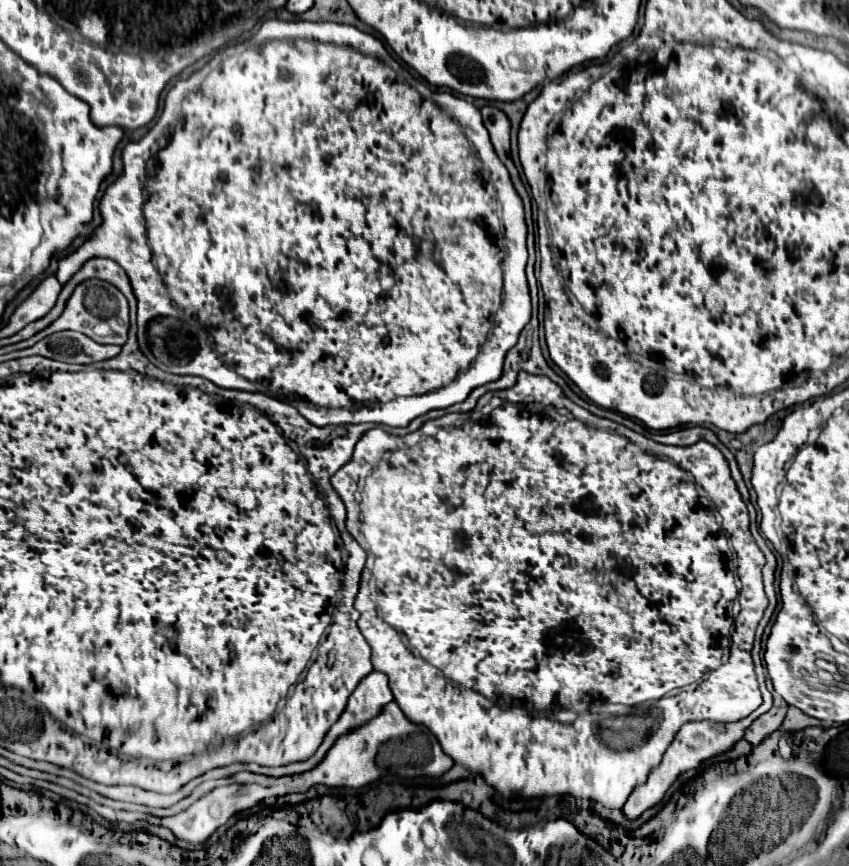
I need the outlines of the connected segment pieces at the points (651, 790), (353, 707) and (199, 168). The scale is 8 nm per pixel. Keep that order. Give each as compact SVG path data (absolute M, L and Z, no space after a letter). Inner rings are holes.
M747 716L747 718L737 720L737 722L731 722L731 724L727 724L727 722L687 722L685 726L681 726L681 730L677 732L677 736L669 744L667 752L663 754L661 764L651 770L647 782L643 784L645 786L645 808L651 808L651 806L659 804L663 800L667 788L677 780L677 776L681 772L691 770L691 768L697 768L703 760L729 750L741 738L741 734L745 732L745 728L751 722L753 722L753 718Z
M369 672L359 684L357 688L353 690L353 694L349 696L349 702L343 710L343 714L339 716L339 720L329 728L329 732L325 734L321 746L317 748L317 752L313 754L313 758L309 760L303 760L303 762L295 762L295 764L287 764L287 766L277 766L277 768L269 768L269 766L261 766L261 770L253 770L253 772L261 772L261 774L271 774L271 776L287 776L287 774L299 774L299 772L305 772L305 770L311 770L317 762L321 762L321 758L325 756L325 752L329 750L329 746L333 746L333 742L337 740L337 734L343 734L345 730L353 730L357 726L361 726L361 722L367 722L369 718L373 718L373 714L377 714L377 710L381 710L381 706L385 706L385 702L391 702L393 700L393 694L387 686L387 676L383 672Z
M274 18L265 20L254 37L256 42L247 40L239 46L229 48L229 52L237 50L237 54L231 54L223 60L223 70L221 64L217 64L215 68L211 64L209 68L205 68L207 74L203 74L203 78L194 79L192 74L187 79L177 81L169 90L163 112L145 138L141 138L139 142L131 142L123 148L123 172L111 186L107 186L99 202L99 212L103 218L101 226L97 226L95 232L73 254L59 260L57 280L65 284L69 280L69 274L73 274L73 270L79 270L85 260L93 256L109 256L111 260L121 264L121 268L131 280L135 298L139 302L139 348L157 368L171 374L201 376L219 388L269 394L277 400L289 402L293 408L299 410L305 420L313 422L315 426L373 422L403 428L413 418L423 416L435 408L449 408L455 402L463 402L477 386L495 382L503 372L503 358L507 350L517 344L521 328L531 318L531 298L525 273L528 260L528 251L525 250L527 224L523 202L511 182L507 168L497 158L493 144L489 142L489 132L483 126L480 110L470 99L454 96L451 92L437 92L437 96L445 94L445 104L433 106L433 100L419 94L419 90L415 88L415 80L411 80L411 76L407 76L399 68L399 64L393 66L393 60L383 60L391 58L383 44L371 34L363 34L355 26L336 22L282 21ZM439 106L449 108L441 110ZM481 162L485 162L485 170L489 170L487 184ZM189 319L201 322L213 346L197 344L199 328ZM171 340L175 340L177 348L167 346ZM341 408L343 414L337 414L335 410Z

